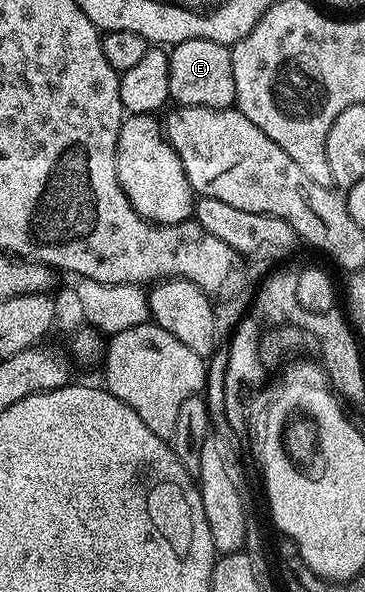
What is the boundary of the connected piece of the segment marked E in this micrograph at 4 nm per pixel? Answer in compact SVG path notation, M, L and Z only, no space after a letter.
M189 39L169 48L168 85L171 100L179 107L220 107L230 109L236 103L236 77L232 73L231 48L207 39Z

